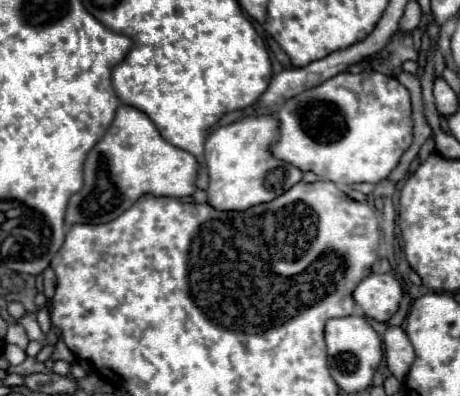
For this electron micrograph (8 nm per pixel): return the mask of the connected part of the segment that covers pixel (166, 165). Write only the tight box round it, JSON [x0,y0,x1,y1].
[65,104,199,226]

